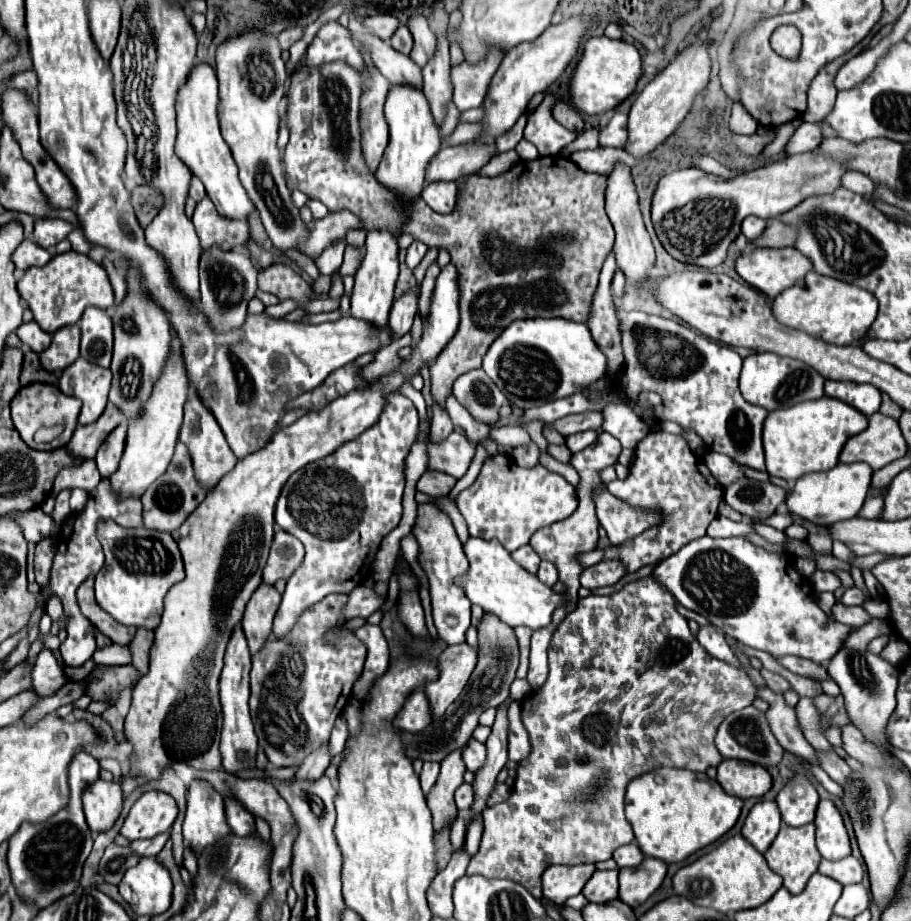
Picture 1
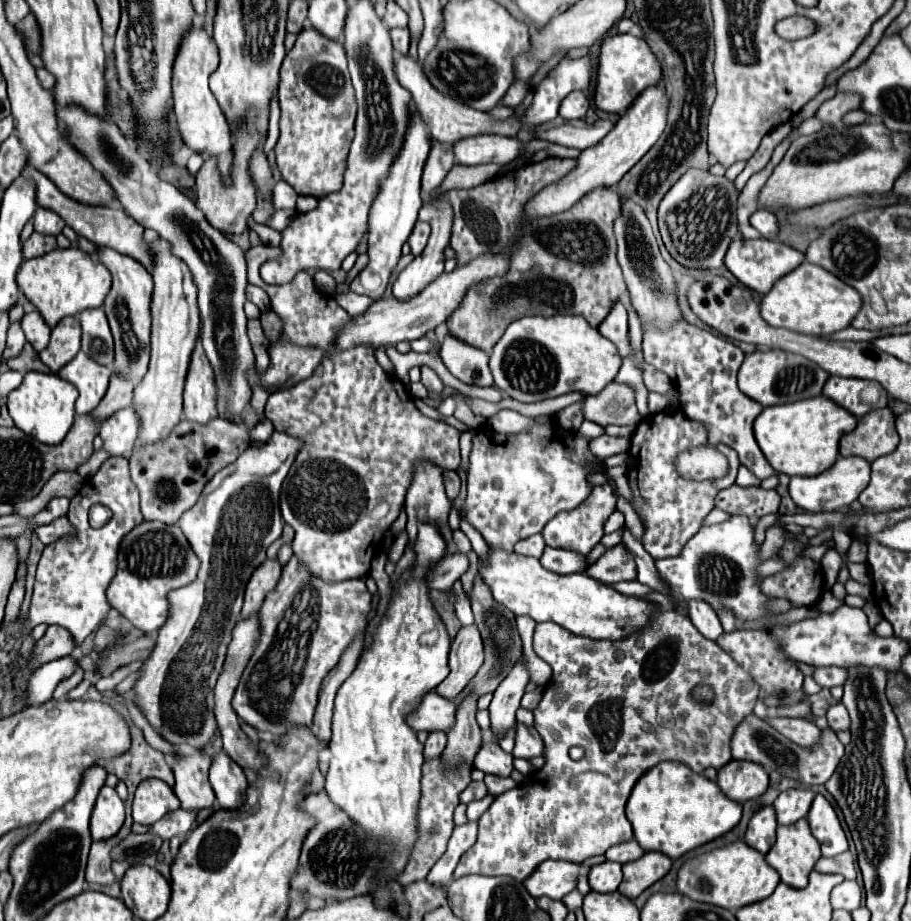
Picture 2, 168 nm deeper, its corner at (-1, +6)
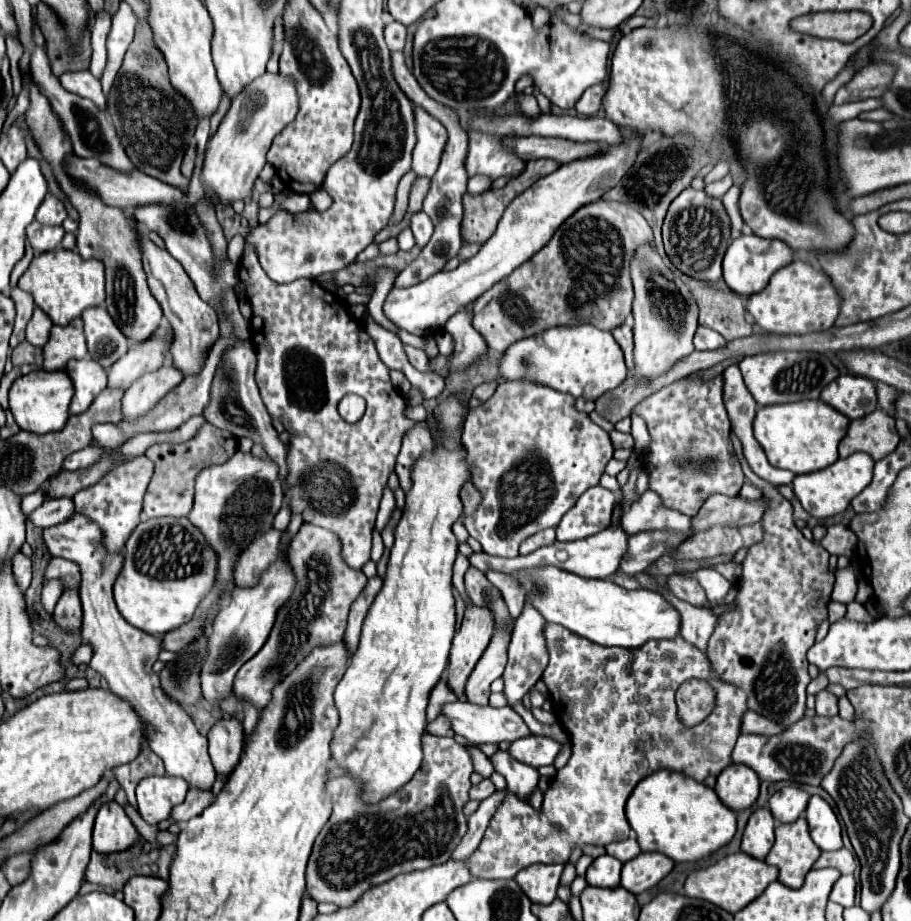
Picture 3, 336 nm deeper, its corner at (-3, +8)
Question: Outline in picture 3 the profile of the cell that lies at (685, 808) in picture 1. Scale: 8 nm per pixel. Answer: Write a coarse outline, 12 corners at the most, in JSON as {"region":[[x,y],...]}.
{"region":[[667,768],[625,814],[643,852],[693,862],[737,830],[713,788]]}

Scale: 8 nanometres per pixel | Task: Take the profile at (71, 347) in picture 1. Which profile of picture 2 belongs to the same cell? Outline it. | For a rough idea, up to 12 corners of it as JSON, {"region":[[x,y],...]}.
{"region":[[63,318],[39,352],[51,372],[59,372],[81,348],[81,324]]}

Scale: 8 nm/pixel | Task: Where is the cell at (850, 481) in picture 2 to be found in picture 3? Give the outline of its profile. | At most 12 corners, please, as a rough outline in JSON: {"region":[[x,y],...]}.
{"region":[[865,452],[795,476],[793,492],[815,518],[843,512],[869,486]]}

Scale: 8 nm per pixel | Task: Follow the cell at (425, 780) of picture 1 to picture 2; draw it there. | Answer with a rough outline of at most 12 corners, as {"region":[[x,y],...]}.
{"region":[[445,732],[429,734],[425,758],[437,758],[447,744]]}

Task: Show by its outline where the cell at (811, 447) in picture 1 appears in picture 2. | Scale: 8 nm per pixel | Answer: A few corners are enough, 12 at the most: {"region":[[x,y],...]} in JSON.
{"region":[[825,396],[763,408],[753,434],[777,472],[835,464],[857,418]]}

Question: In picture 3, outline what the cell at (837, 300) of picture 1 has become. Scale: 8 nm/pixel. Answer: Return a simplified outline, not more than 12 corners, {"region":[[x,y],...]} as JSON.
{"region":[[795,260],[749,298],[771,334],[829,330],[839,290]]}

